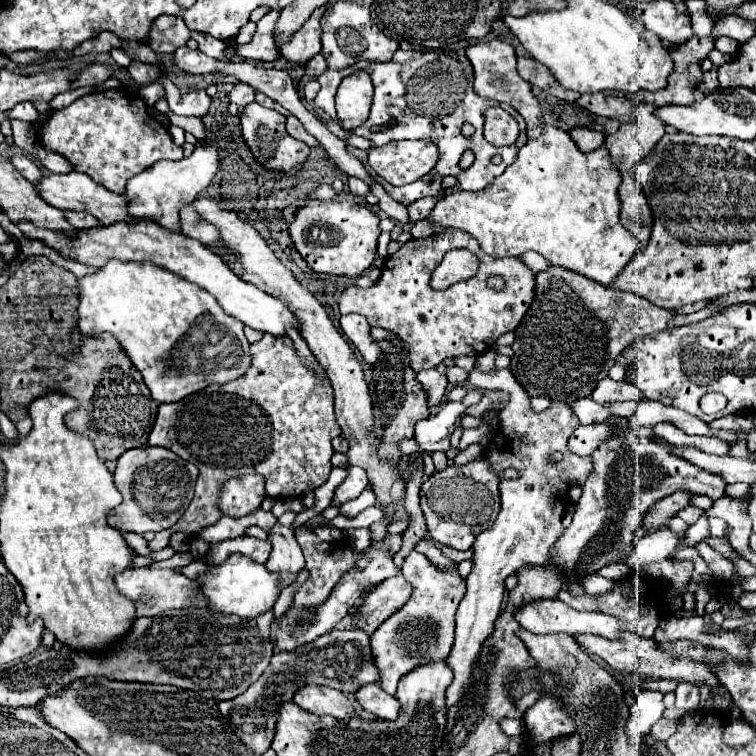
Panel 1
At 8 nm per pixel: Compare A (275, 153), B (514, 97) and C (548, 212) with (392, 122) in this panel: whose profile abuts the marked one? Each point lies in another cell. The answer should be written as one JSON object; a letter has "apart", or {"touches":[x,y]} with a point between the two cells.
{"A":"apart","B":{"touches":[492,99]},"C":{"touches":[492,179]}}

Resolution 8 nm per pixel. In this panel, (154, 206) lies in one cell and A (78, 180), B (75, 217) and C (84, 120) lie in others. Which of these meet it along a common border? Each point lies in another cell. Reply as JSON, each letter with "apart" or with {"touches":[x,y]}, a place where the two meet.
{"A":{"touches":[126,207]},"B":"apart","C":{"touches":[148,167]}}

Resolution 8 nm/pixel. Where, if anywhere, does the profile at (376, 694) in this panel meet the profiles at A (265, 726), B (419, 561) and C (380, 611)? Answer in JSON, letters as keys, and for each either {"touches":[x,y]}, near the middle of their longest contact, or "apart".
{"A":{"touches":[365,685]},"B":{"touches":[385,690]},"C":"apart"}

